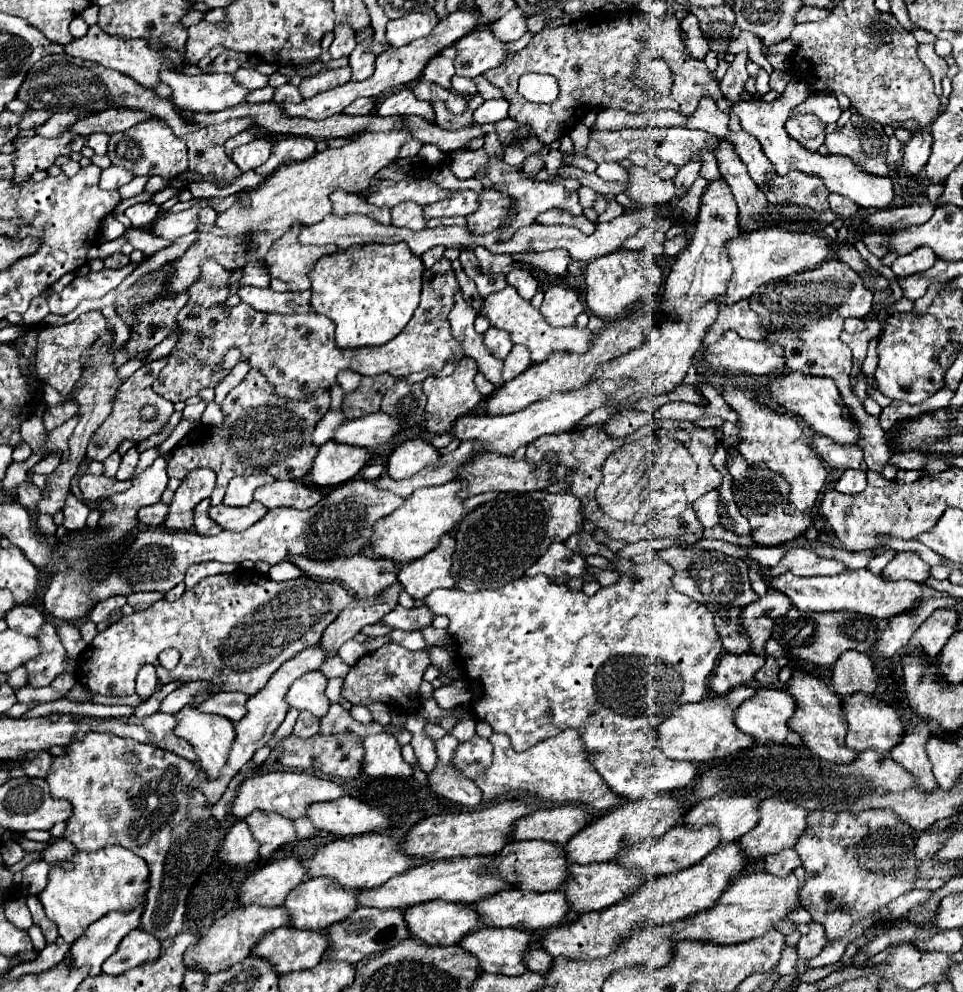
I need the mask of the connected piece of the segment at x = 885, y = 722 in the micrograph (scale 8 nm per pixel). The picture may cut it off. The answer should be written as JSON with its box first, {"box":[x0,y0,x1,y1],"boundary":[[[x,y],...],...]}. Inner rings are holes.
{"box":[844,693,904,753],"boundary":[[[854,693],[854,695],[850,695],[850,699],[844,699],[844,711],[846,711],[846,723],[848,723],[846,745],[852,751],[860,753],[866,749],[874,749],[878,753],[888,753],[892,747],[896,747],[902,741],[904,725],[900,721],[898,713],[892,707],[878,701],[876,697],[868,697],[864,693]]]}

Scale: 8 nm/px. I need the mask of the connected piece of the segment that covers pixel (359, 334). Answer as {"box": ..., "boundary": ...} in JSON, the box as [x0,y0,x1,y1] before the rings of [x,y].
{"box":[310,243,424,349],"boundary":[[[404,243],[398,245],[360,245],[348,247],[346,251],[338,251],[320,259],[314,269],[310,271],[312,279],[312,309],[330,317],[336,325],[336,345],[342,349],[356,349],[356,347],[374,347],[384,345],[394,339],[404,325],[410,321],[412,313],[420,303],[420,283],[422,283],[424,265],[422,259],[412,255]]]}

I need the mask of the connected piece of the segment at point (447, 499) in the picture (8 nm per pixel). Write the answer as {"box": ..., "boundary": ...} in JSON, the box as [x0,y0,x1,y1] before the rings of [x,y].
{"box":[370,481,468,563],"boundary":[[[448,481],[438,487],[416,489],[410,497],[404,499],[404,503],[394,513],[374,523],[374,533],[370,537],[372,553],[382,559],[406,563],[432,551],[440,543],[440,537],[444,533],[450,533],[468,513],[462,505],[462,499],[458,499],[456,495],[460,487],[464,485],[458,485],[458,481]]]}

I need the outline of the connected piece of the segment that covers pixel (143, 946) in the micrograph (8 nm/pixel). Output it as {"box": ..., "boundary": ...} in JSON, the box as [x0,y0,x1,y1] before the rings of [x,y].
{"box":[102,929,160,975],"boundary":[[[134,929],[122,939],[116,953],[104,961],[102,973],[120,975],[132,967],[156,961],[158,955],[160,955],[160,941],[142,929]]]}

